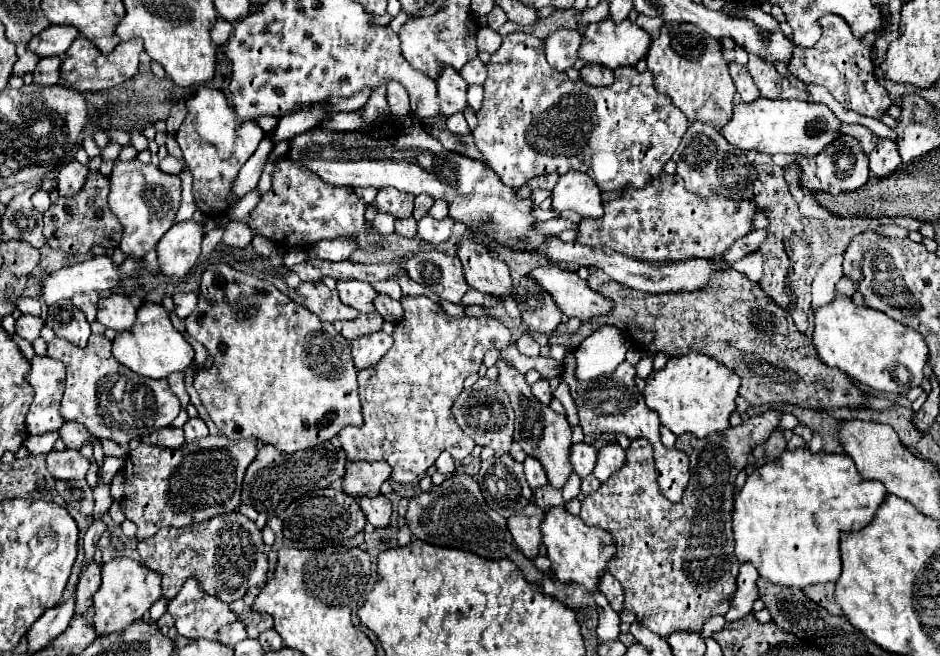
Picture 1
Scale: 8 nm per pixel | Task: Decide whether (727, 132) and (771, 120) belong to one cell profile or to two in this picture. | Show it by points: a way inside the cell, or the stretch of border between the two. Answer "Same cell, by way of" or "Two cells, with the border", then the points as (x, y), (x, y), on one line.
Same cell, by way of (763, 125)

